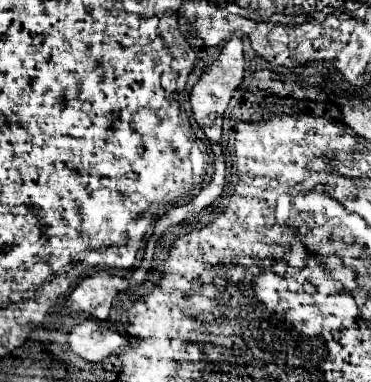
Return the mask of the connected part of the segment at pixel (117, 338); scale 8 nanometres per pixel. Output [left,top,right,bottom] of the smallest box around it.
[67,321,129,363]

